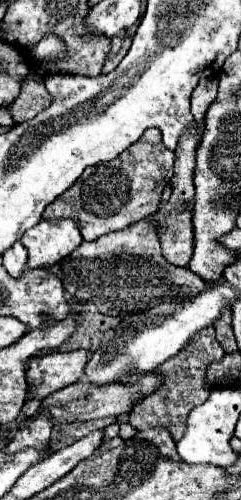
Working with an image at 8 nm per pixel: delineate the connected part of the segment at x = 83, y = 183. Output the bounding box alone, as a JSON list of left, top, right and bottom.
[43,128,175,240]

